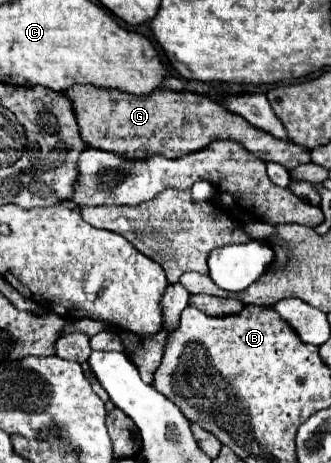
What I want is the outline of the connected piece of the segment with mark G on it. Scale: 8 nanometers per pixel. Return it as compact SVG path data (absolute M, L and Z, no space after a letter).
M75 84L65 90L65 94L73 100L79 132L87 146L109 150L125 158L147 158L147 152L163 154L167 158L181 158L189 152L197 152L209 146L215 140L235 140L261 160L279 162L289 172L301 164L311 162L307 148L283 142L251 126L245 118L229 112L223 104L195 92L173 92L157 88L147 96L137 96L117 88Z

